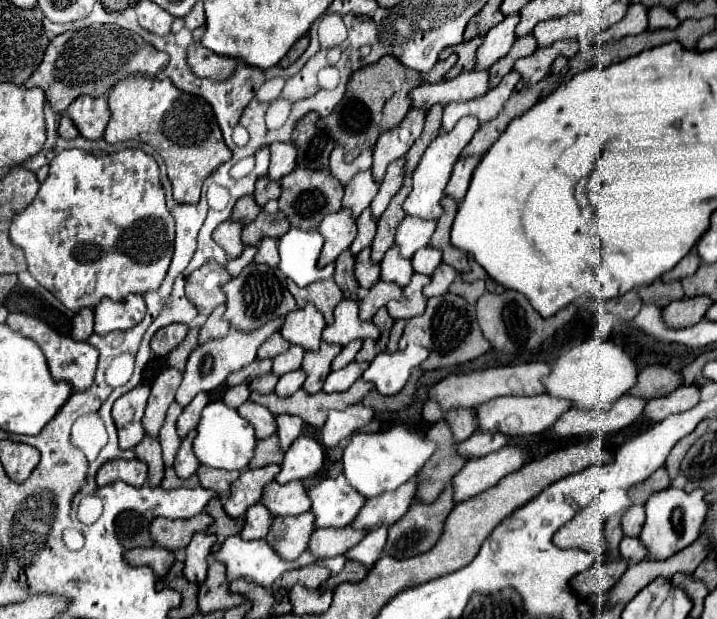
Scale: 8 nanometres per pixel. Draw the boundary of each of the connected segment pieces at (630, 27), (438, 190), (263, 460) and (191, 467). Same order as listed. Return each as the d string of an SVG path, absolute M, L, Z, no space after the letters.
M632 4L628 8L626 16L618 24L610 26L608 30L604 30L600 34L600 38L604 42L620 40L620 38L630 36L630 34L642 34L646 28L648 28L648 8L644 4Z
M466 116L466 118L462 118L450 132L440 134L440 136L426 148L426 152L424 152L424 156L422 156L418 168L416 168L414 174L412 174L412 182L414 182L412 186L414 186L414 188L412 188L410 196L408 196L406 202L404 202L406 214L410 214L410 216L422 216L422 218L434 218L434 220L436 220L436 218L444 212L444 210L442 210L442 204L440 204L440 200L442 200L442 196L444 196L444 188L446 188L446 184L448 184L448 180L450 180L452 168L454 168L454 164L456 164L460 152L462 152L464 146L472 140L472 136L474 136L474 132L478 130L478 126L480 126L480 122L478 122L476 116Z
M274 434L274 436L258 442L258 452L254 454L254 460L250 462L250 468L260 468L260 466L268 466L268 464L282 464L282 460L284 460L284 452L280 450L278 436Z
M192 430L192 432L182 440L182 446L180 446L180 450L178 450L178 456L176 456L176 462L174 462L174 470L176 470L176 474L178 474L180 478L190 478L190 476L198 470L198 466L200 466L198 458L194 456L194 450L192 450L194 438L196 438L196 430Z

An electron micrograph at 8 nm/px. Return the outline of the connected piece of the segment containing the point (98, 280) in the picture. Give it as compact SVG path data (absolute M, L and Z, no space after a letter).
M128 148L114 156L64 150L50 162L50 174L40 186L34 202L14 216L10 240L24 250L28 272L66 308L78 312L82 308L94 308L102 298L118 302L130 292L144 294L148 290L158 290L172 260L174 228L174 218L166 208L160 168L154 156L140 148Z

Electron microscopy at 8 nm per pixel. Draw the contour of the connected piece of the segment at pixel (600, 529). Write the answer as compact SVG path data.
M588 506L554 534L554 544L558 548L594 550L606 556L608 544L604 538L604 522L606 520L596 512L596 508Z

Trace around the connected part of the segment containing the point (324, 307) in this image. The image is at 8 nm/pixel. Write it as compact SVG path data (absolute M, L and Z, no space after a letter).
M332 278L314 282L306 288L300 288L298 284L294 284L294 280L288 280L288 288L300 308L304 308L306 304L314 304L324 314L326 324L334 322L334 308L342 296L342 290L338 288L338 284Z

